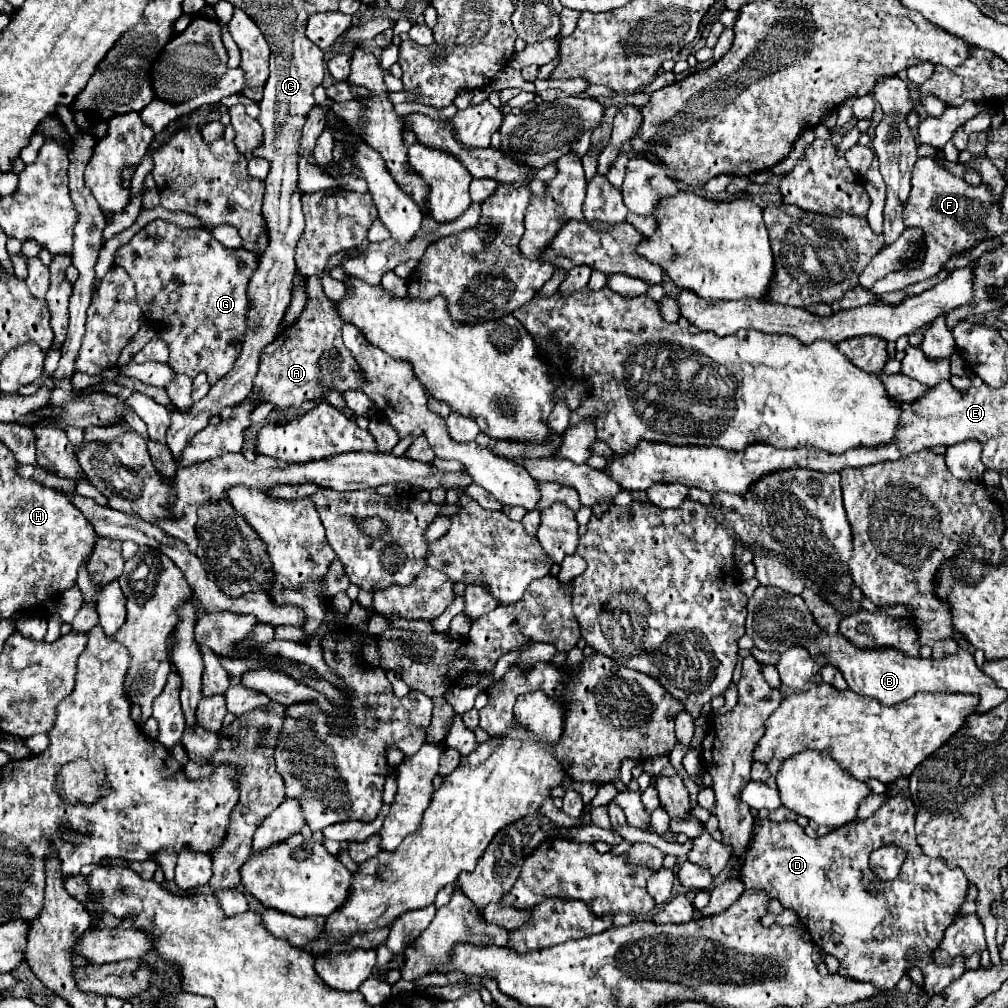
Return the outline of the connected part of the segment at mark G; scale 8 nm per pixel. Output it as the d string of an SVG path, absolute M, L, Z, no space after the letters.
M154 220L146 224L136 236L118 248L116 264L122 266L136 284L136 300L142 308L142 314L148 326L160 334L170 346L170 360L172 366L180 374L188 374L194 378L200 370L208 374L208 382L216 384L232 364L240 356L242 340L248 330L248 282L258 266L258 256L250 250L238 248L228 250L224 248L208 230L202 228L180 228L172 222Z

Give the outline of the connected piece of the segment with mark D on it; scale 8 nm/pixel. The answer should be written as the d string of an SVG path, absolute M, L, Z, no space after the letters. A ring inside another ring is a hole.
M908 778L897 779L890 784L888 800L878 808L878 812L866 820L850 822L848 826L832 830L820 838L808 838L796 822L772 822L770 818L762 820L762 824L754 830L756 840L748 852L746 864L740 870L740 880L744 876L746 888L764 888L770 898L778 898L784 908L796 910L804 928L810 932L812 942L826 954L832 954L840 960L840 976L858 982L872 982L878 990L892 990L902 974L906 974L906 954L910 948L914 948L918 952L918 968L924 974L924 988L932 996L964 974L964 958L954 958L956 962L952 962L952 966L936 966L930 958L930 950L938 946L944 930L956 918L968 890L968 878L960 868L948 868L944 858L928 858L920 850L914 832L916 806L912 804L908 787ZM886 844L906 850L906 860L900 868L900 874L892 882L878 880L868 866L870 854Z

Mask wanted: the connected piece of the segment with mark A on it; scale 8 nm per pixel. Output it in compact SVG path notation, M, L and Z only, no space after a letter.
M318 276L308 278L306 298L308 298L308 302L300 314L300 320L296 320L294 324L284 328L274 338L274 342L264 346L264 350L260 352L260 366L258 366L258 372L254 378L252 392L260 394L260 402L272 402L278 410L300 408L304 402L322 400L322 396L326 400L328 392L332 392L332 390L342 392L342 394L348 390L360 390L360 378L364 378L364 374L360 374L360 366L356 366L356 358L352 358L352 354L348 354L348 350L344 348L344 342L340 342L342 322L340 322L340 318L336 318L336 310L332 310L332 300L324 294Z

